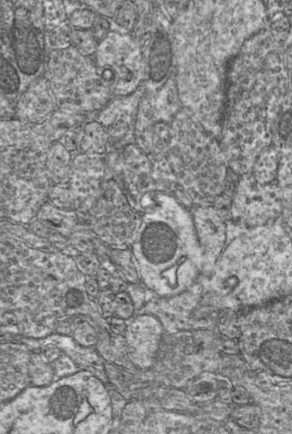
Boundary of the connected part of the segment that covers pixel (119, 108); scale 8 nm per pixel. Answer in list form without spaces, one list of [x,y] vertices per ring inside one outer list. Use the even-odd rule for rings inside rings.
[[[140,86],[131,94],[113,97],[102,109],[96,113],[85,113],[86,122],[97,121],[105,128],[117,122],[125,122],[128,131],[118,142],[110,143],[110,148],[121,150],[128,144],[135,143],[134,130],[138,105],[143,97]]]

